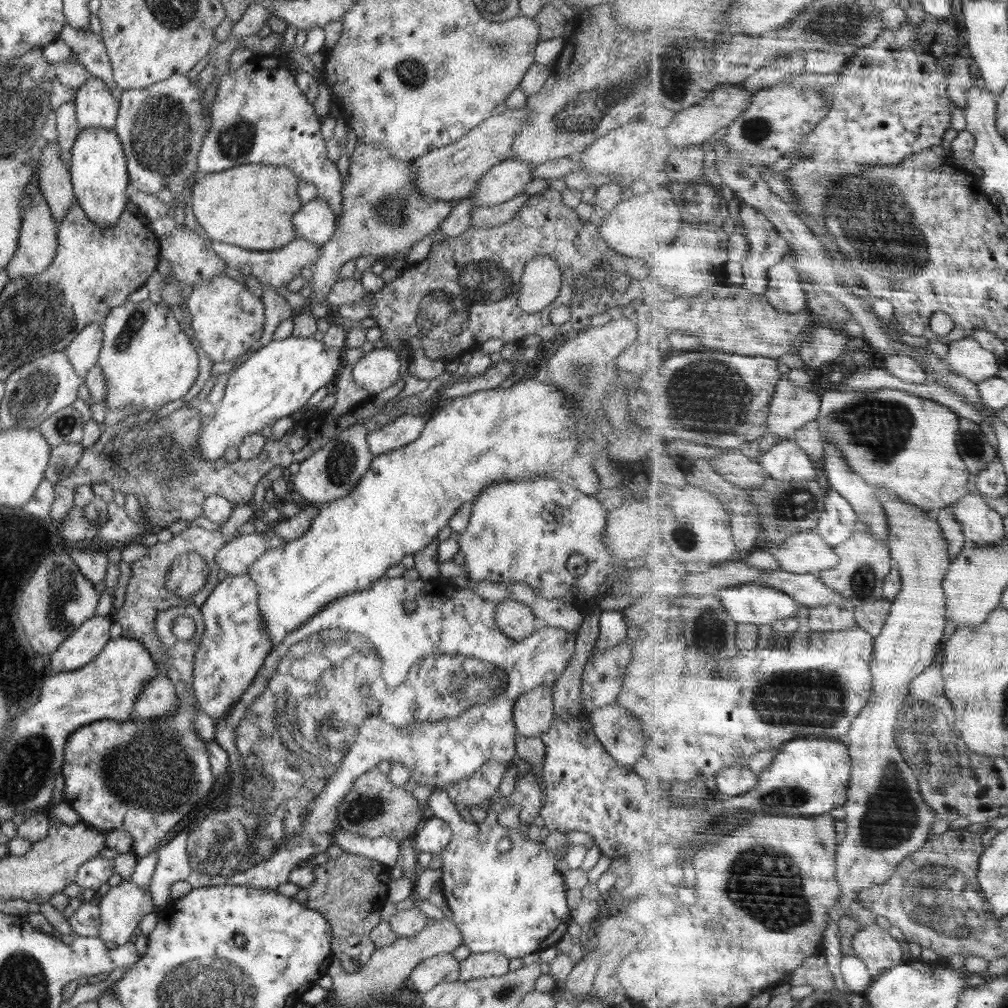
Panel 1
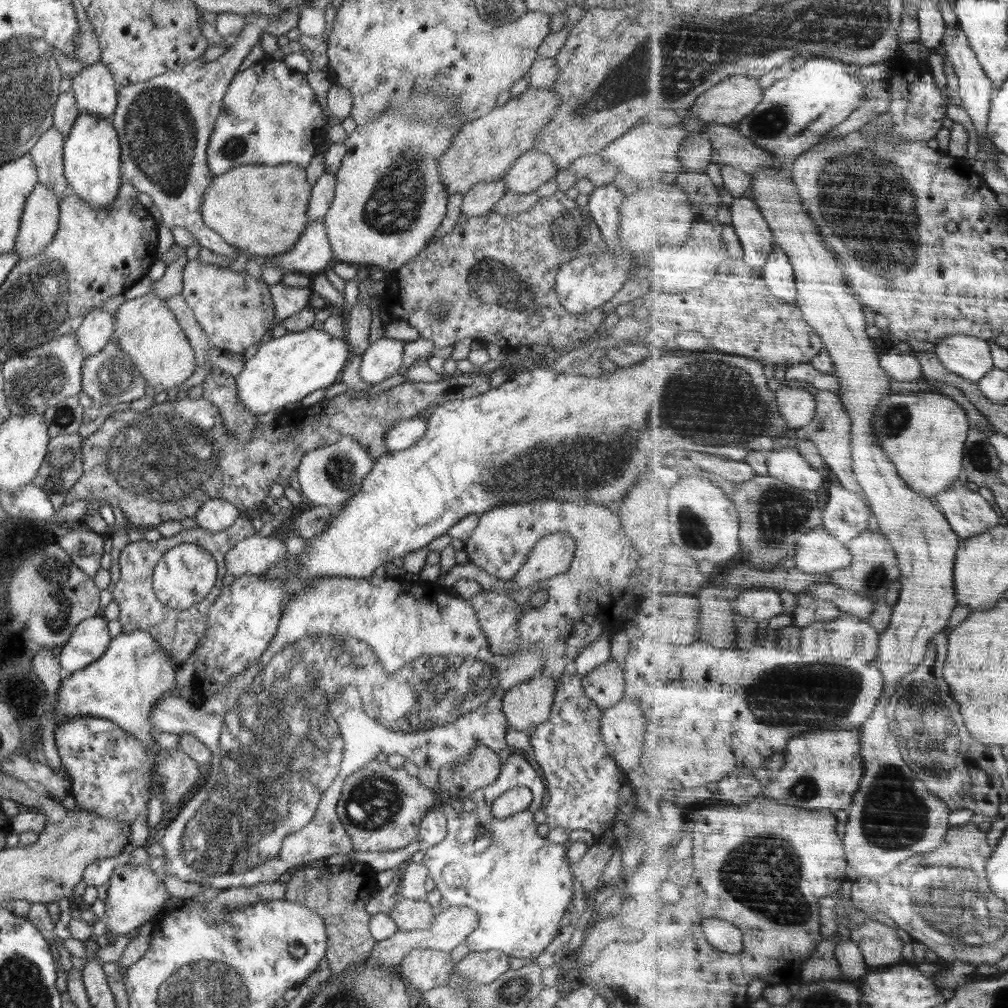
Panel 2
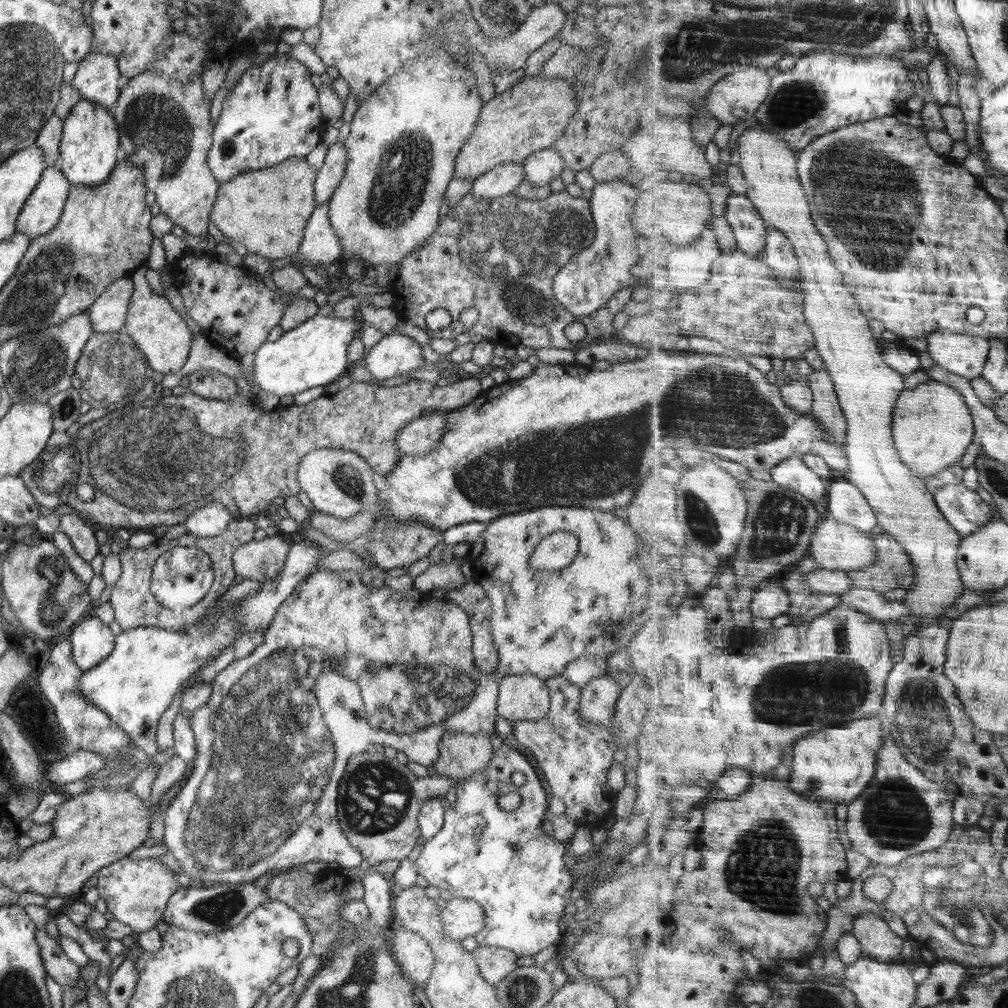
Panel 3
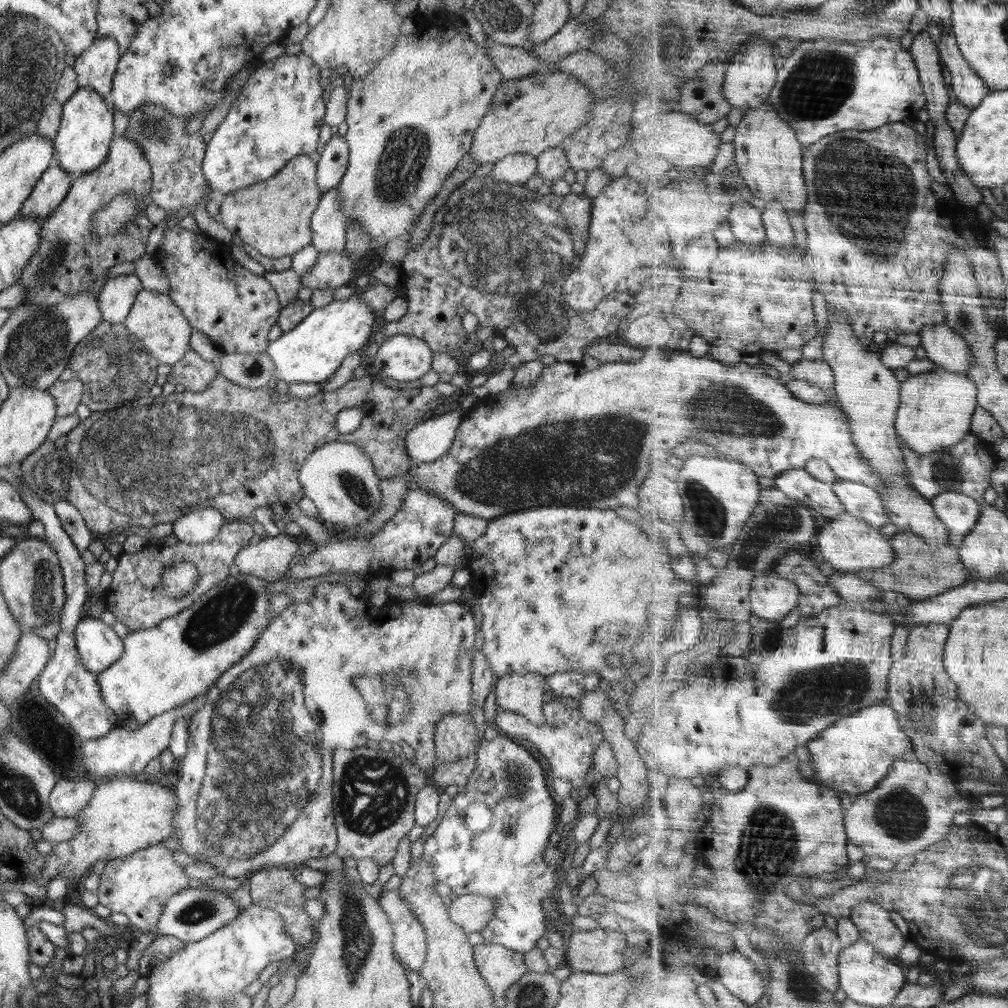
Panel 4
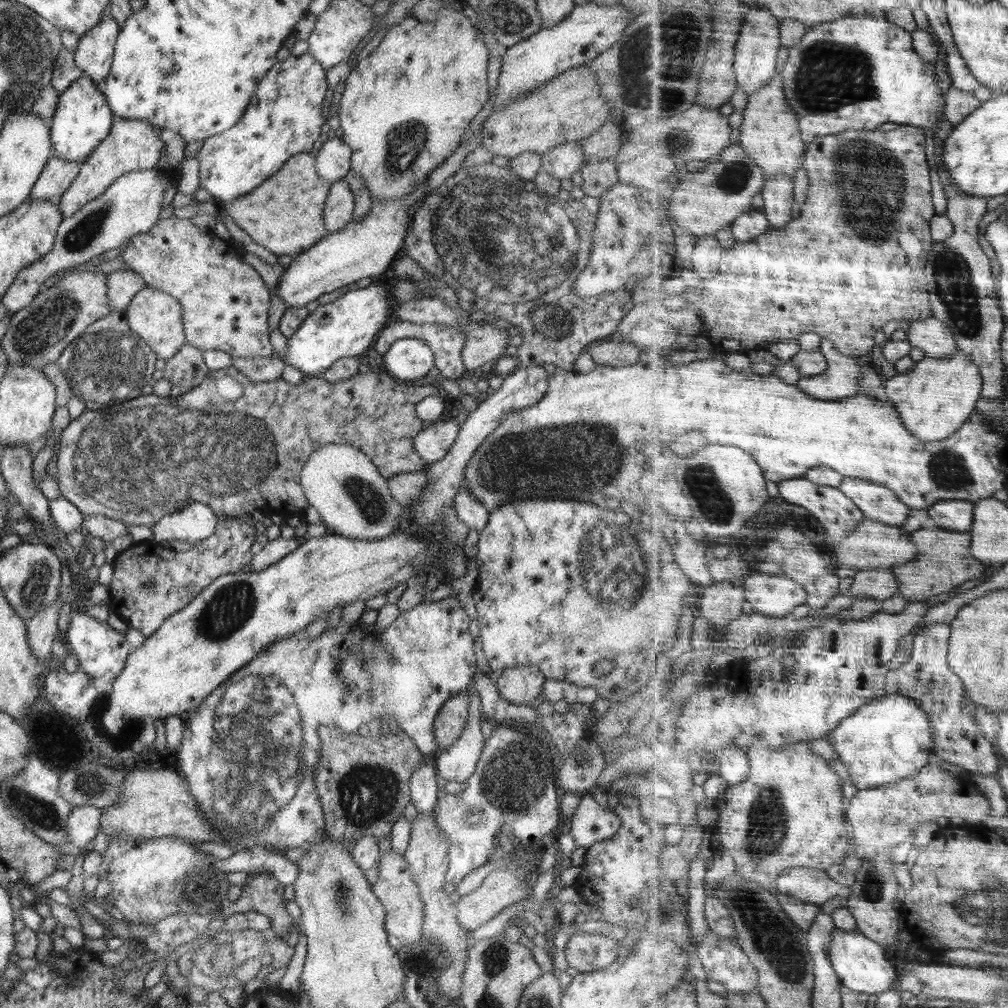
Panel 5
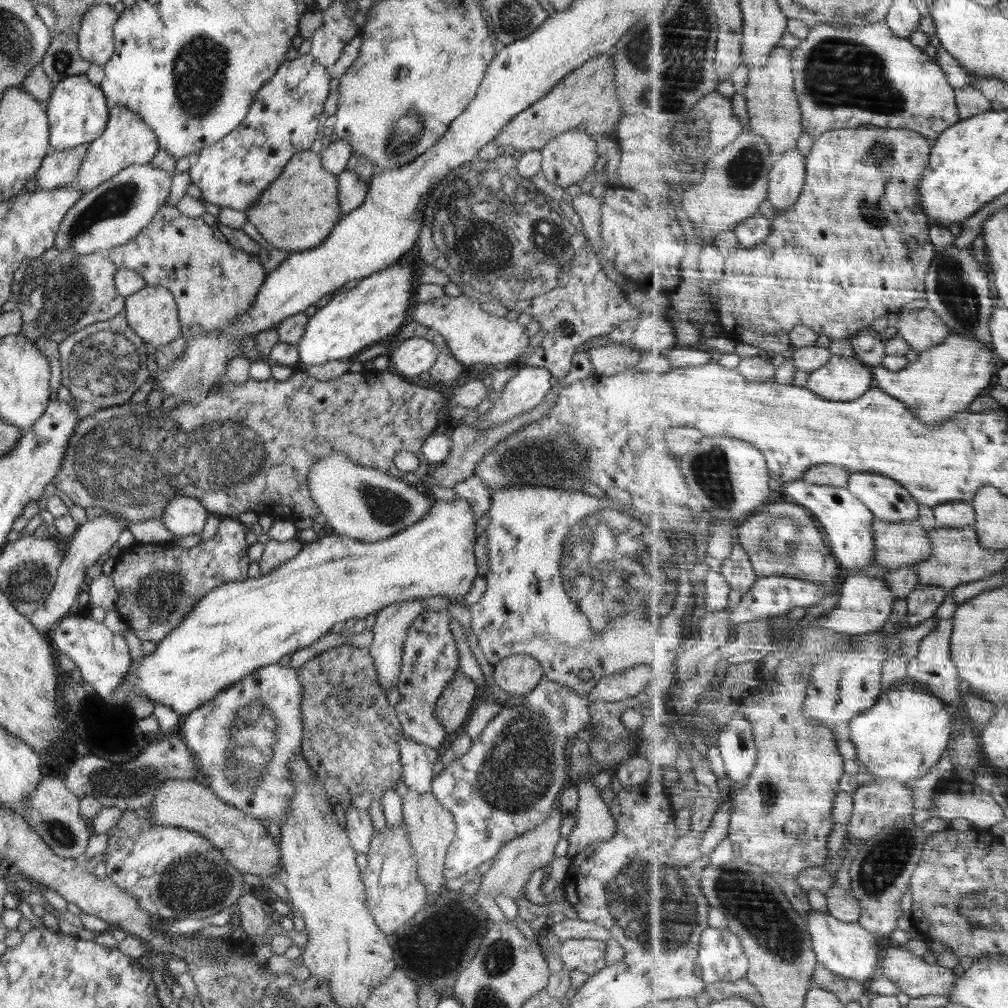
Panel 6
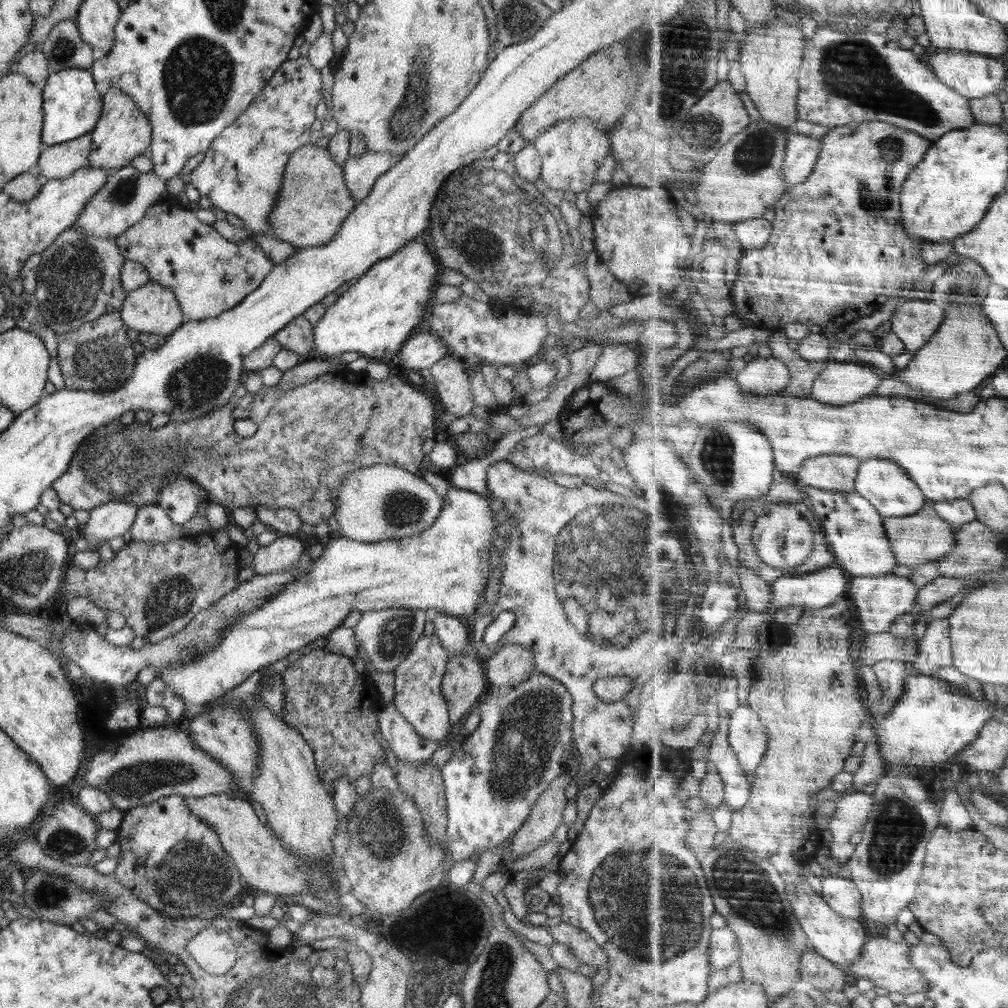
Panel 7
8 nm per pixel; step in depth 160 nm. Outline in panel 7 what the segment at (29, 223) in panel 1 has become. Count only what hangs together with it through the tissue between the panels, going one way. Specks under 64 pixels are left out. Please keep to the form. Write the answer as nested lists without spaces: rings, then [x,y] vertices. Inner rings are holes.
[[[92,131],[57,145],[48,145],[37,162],[37,167],[47,179],[67,177],[79,168],[90,165]]]

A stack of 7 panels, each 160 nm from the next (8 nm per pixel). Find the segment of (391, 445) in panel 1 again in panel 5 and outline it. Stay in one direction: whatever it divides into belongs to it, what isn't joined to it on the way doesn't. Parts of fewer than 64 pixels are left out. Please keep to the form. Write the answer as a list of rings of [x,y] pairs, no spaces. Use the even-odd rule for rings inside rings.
[[[456,418],[427,423],[414,439],[416,452],[428,464],[438,462],[456,441],[460,426]]]

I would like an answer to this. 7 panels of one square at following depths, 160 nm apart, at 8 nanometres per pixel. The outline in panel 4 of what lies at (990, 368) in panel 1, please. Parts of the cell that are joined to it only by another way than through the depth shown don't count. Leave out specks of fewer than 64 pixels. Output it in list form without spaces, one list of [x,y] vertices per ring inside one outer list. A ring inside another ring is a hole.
[[[944,324],[928,326],[920,335],[930,360],[954,373],[972,372],[975,347],[960,332]]]

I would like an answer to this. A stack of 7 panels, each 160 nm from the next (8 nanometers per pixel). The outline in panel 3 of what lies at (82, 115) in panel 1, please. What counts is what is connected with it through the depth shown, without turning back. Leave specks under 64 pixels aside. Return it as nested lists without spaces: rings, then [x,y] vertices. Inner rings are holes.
[[[93,50],[78,63],[78,70],[70,84],[82,98],[107,110],[118,100],[120,78],[116,57]]]

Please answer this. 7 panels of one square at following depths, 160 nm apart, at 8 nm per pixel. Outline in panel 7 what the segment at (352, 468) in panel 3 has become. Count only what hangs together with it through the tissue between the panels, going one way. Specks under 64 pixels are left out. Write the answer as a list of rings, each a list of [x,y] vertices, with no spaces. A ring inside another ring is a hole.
[[[379,464],[351,470],[341,482],[335,500],[335,514],[340,529],[339,536],[358,542],[374,543],[398,540],[408,536],[416,536],[425,528],[432,526],[442,510],[444,497],[439,496],[419,473],[411,473],[396,465]]]

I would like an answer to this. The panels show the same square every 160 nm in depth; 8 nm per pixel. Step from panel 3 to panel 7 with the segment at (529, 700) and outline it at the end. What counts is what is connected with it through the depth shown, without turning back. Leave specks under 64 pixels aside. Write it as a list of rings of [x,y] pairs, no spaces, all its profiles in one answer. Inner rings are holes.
[[[518,643],[501,646],[487,662],[485,678],[494,690],[515,687],[537,671],[534,653]]]

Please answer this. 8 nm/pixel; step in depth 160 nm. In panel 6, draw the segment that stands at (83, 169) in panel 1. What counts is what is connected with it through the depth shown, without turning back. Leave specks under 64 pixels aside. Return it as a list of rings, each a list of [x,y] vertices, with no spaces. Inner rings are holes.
[[[86,74],[67,76],[58,82],[46,107],[49,120],[49,144],[53,150],[63,151],[87,145],[98,138],[109,119],[109,105],[101,88],[93,86]]]

